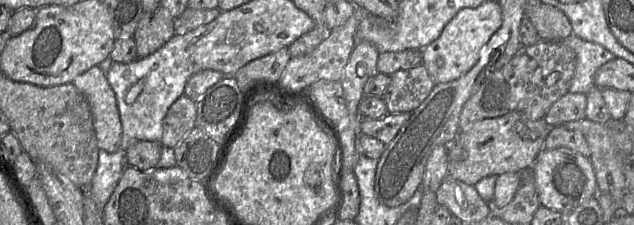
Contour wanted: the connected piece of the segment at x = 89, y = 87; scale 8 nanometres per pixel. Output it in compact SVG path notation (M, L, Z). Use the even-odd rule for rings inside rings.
M95 65L72 83L90 105L99 149L116 152L121 146L122 124L116 96L105 73Z

